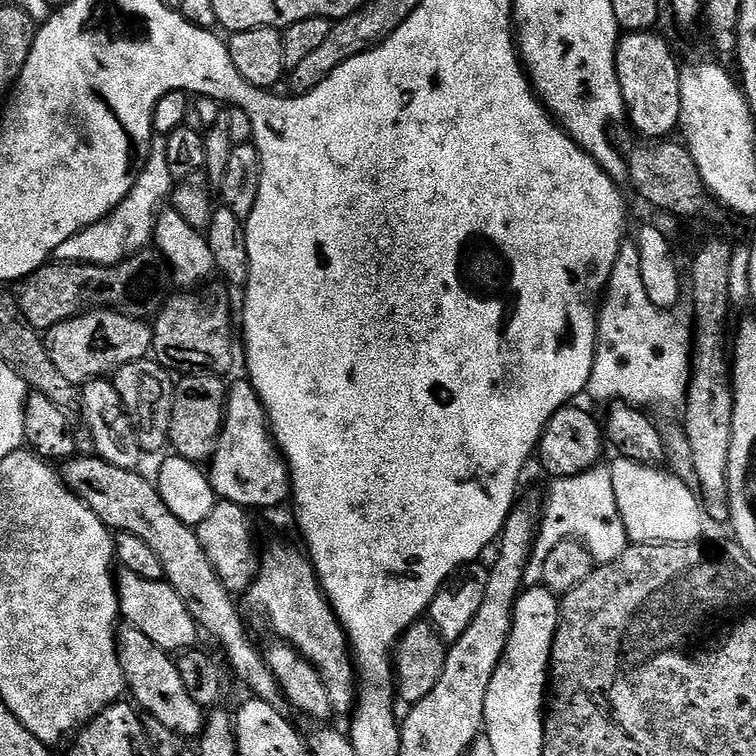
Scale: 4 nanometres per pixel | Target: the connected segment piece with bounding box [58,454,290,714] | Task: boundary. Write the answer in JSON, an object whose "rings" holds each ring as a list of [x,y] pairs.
{"rings":[[[77,454],[63,461],[59,465],[58,473],[64,485],[86,507],[94,510],[94,514],[98,514],[100,521],[109,530],[113,533],[129,532],[130,534],[134,534],[138,538],[142,538],[142,542],[146,542],[146,546],[150,546],[150,550],[154,550],[154,554],[158,554],[158,558],[162,562],[164,579],[188,603],[190,614],[195,618],[197,625],[203,631],[205,628],[220,643],[220,648],[224,651],[224,656],[228,659],[228,664],[232,667],[233,674],[252,691],[249,693],[255,699],[266,702],[283,714],[287,713],[290,708],[288,699],[284,697],[284,691],[278,686],[274,674],[270,674],[268,663],[264,660],[261,649],[256,649],[248,641],[250,632],[246,627],[246,621],[241,609],[238,607],[237,601],[236,604],[232,601],[235,600],[233,593],[226,591],[218,578],[218,574],[214,574],[214,566],[210,566],[210,558],[206,558],[206,554],[202,550],[202,542],[198,542],[195,527],[191,524],[183,524],[181,520],[174,518],[174,514],[170,514],[170,510],[162,502],[160,492],[156,488],[155,483],[151,479],[143,480],[139,476],[141,474],[139,471],[122,470],[118,466],[107,464],[106,461],[100,459],[97,455]]]}

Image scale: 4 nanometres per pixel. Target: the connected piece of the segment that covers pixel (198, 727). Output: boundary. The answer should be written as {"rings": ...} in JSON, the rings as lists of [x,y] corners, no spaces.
{"rings":[[[127,622],[121,623],[116,633],[116,653],[127,691],[130,696],[132,692],[131,699],[137,709],[145,713],[148,711],[147,715],[151,719],[162,722],[166,730],[175,732],[177,736],[196,738],[203,733],[205,709],[198,707],[194,698],[190,698],[186,686],[182,686],[182,674],[169,653],[161,652],[150,642],[150,638]]]}

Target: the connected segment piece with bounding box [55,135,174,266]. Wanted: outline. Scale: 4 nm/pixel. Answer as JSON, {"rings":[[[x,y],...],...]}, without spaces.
{"rings":[[[153,135],[148,161],[142,174],[138,174],[138,182],[130,190],[130,194],[126,194],[126,198],[122,198],[122,202],[118,202],[118,206],[114,206],[108,216],[94,222],[89,228],[83,228],[78,234],[74,234],[74,238],[62,242],[55,254],[57,261],[99,266],[121,264],[131,256],[145,251],[153,243],[156,218],[169,203],[174,187],[170,162],[166,158],[167,141],[167,135]]]}

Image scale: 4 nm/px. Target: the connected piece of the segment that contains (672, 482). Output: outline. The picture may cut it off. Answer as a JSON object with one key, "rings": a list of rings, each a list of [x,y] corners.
{"rings":[[[616,458],[610,464],[610,471],[614,498],[631,543],[694,544],[701,539],[706,513],[693,489],[682,483],[672,471],[650,464],[636,464],[623,458]]]}

